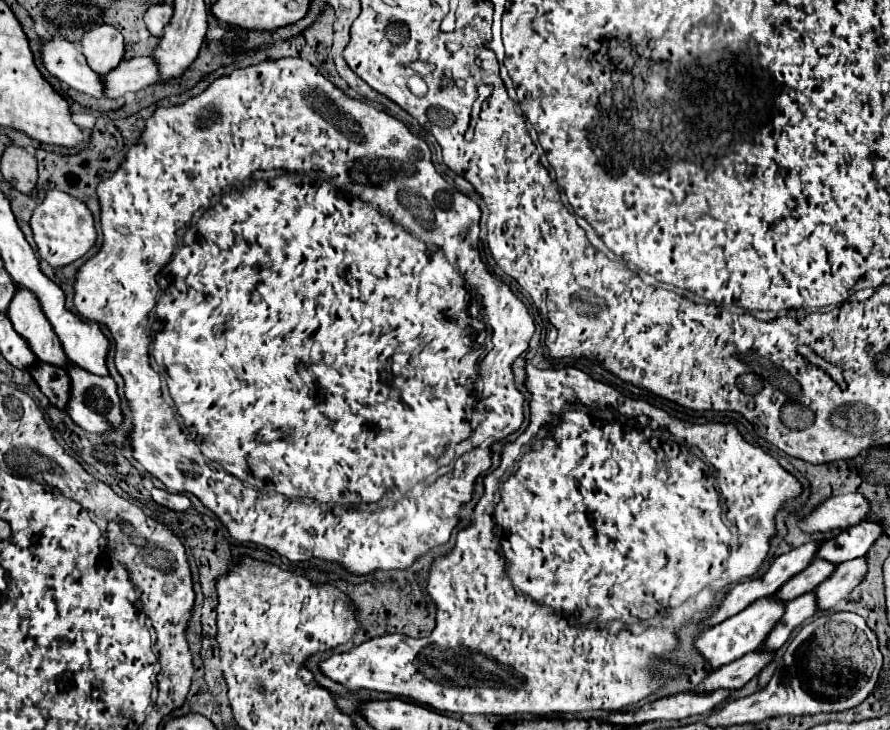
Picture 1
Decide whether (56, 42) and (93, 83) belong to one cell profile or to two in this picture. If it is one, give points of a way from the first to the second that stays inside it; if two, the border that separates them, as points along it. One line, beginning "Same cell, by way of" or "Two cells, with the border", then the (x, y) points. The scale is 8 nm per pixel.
Same cell, by way of (70, 66)

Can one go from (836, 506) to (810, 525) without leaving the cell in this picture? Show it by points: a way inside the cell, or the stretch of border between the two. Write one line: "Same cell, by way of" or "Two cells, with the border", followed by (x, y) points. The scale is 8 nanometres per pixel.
Same cell, by way of (823, 519)

